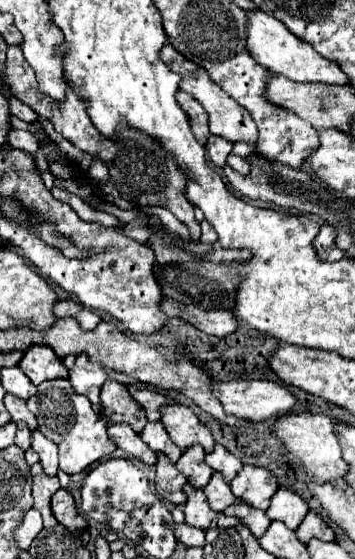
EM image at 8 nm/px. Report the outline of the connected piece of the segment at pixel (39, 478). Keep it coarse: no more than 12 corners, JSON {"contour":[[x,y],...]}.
{"contour":[[42,465],[30,467],[34,509],[44,527],[58,521],[50,511],[50,497],[60,489],[58,477],[46,477]]}

